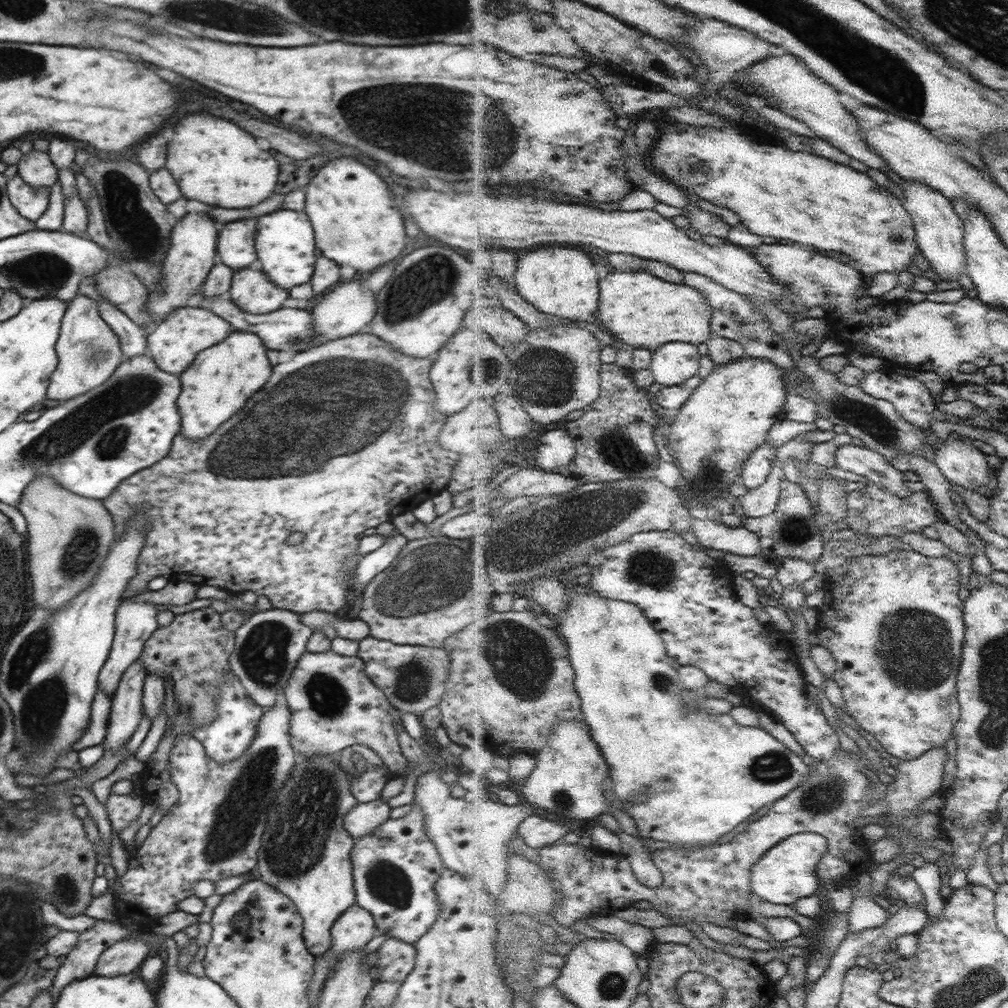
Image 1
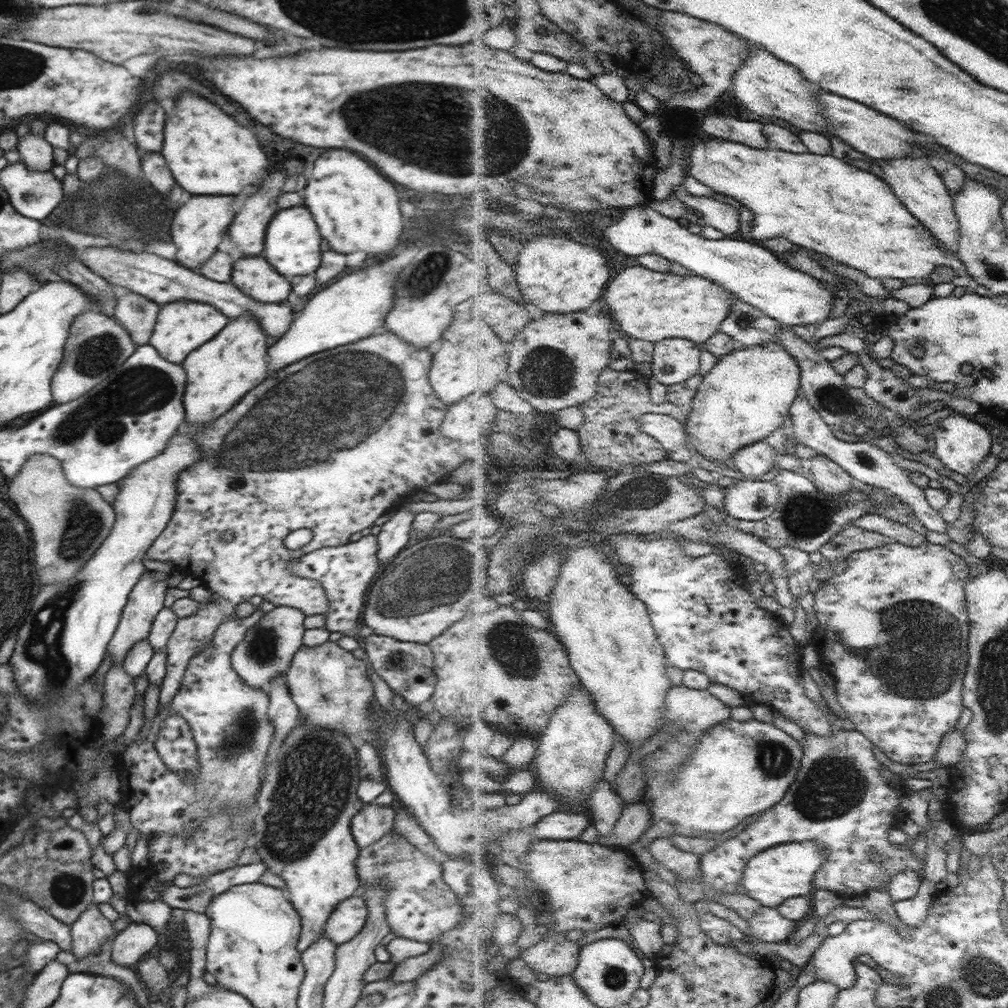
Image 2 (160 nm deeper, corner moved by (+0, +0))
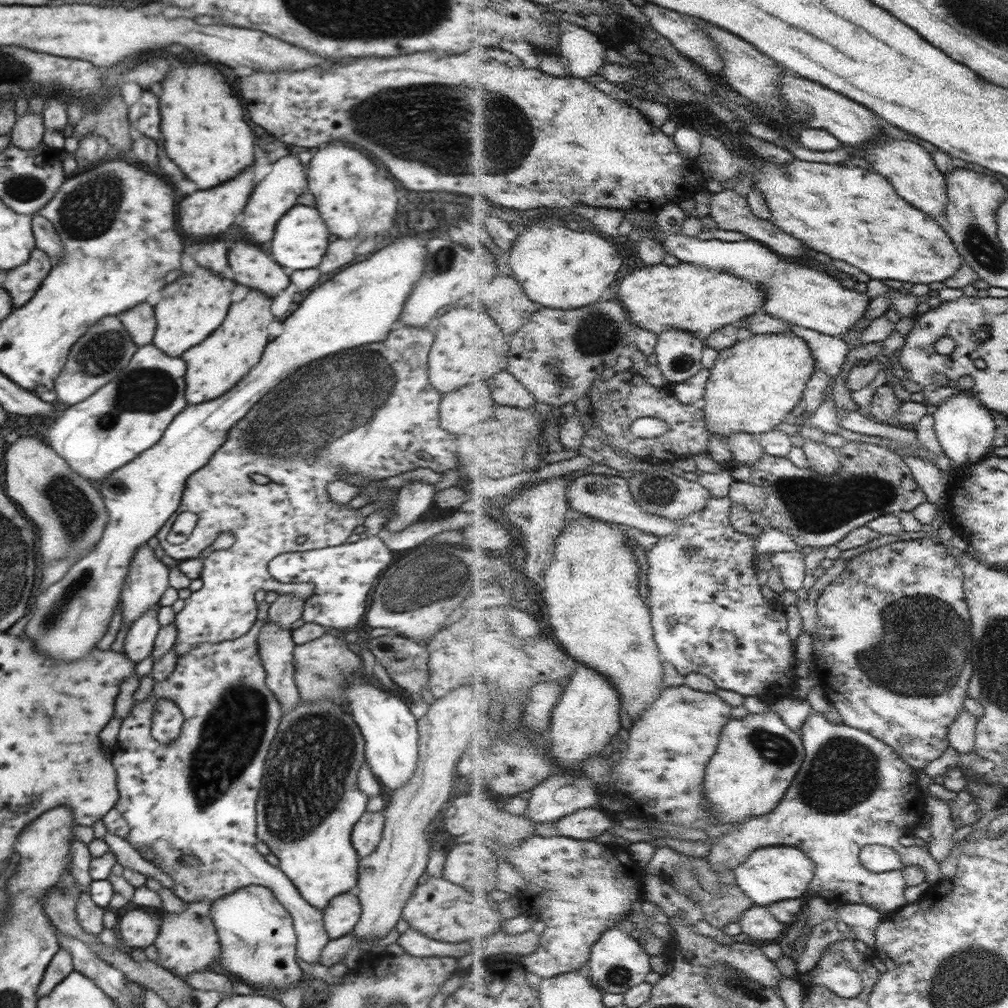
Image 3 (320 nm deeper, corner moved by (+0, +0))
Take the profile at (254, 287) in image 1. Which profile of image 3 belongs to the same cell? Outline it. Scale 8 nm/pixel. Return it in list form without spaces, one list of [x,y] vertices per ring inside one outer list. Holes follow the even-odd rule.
[[[236,241],[227,251],[231,279],[251,290],[260,290],[268,296],[276,297],[290,285],[289,271],[276,264],[266,252],[258,246],[246,242]]]

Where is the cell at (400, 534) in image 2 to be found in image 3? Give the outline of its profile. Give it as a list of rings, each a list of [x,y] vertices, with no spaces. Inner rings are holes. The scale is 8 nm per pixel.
[[[410,481],[401,486],[395,501],[395,516],[386,523],[385,528],[398,532],[412,522],[420,521],[421,514],[426,513],[433,504],[436,493],[434,484],[422,481]]]

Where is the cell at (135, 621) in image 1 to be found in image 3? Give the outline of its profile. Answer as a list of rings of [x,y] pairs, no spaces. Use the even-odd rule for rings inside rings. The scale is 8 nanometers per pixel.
[[[148,543],[137,548],[136,556],[132,558],[128,574],[125,576],[124,586],[121,590],[121,601],[123,604],[123,621],[129,625],[144,612],[148,612],[162,598],[162,594],[169,587],[169,567],[164,565],[159,557],[159,551],[154,551]]]

